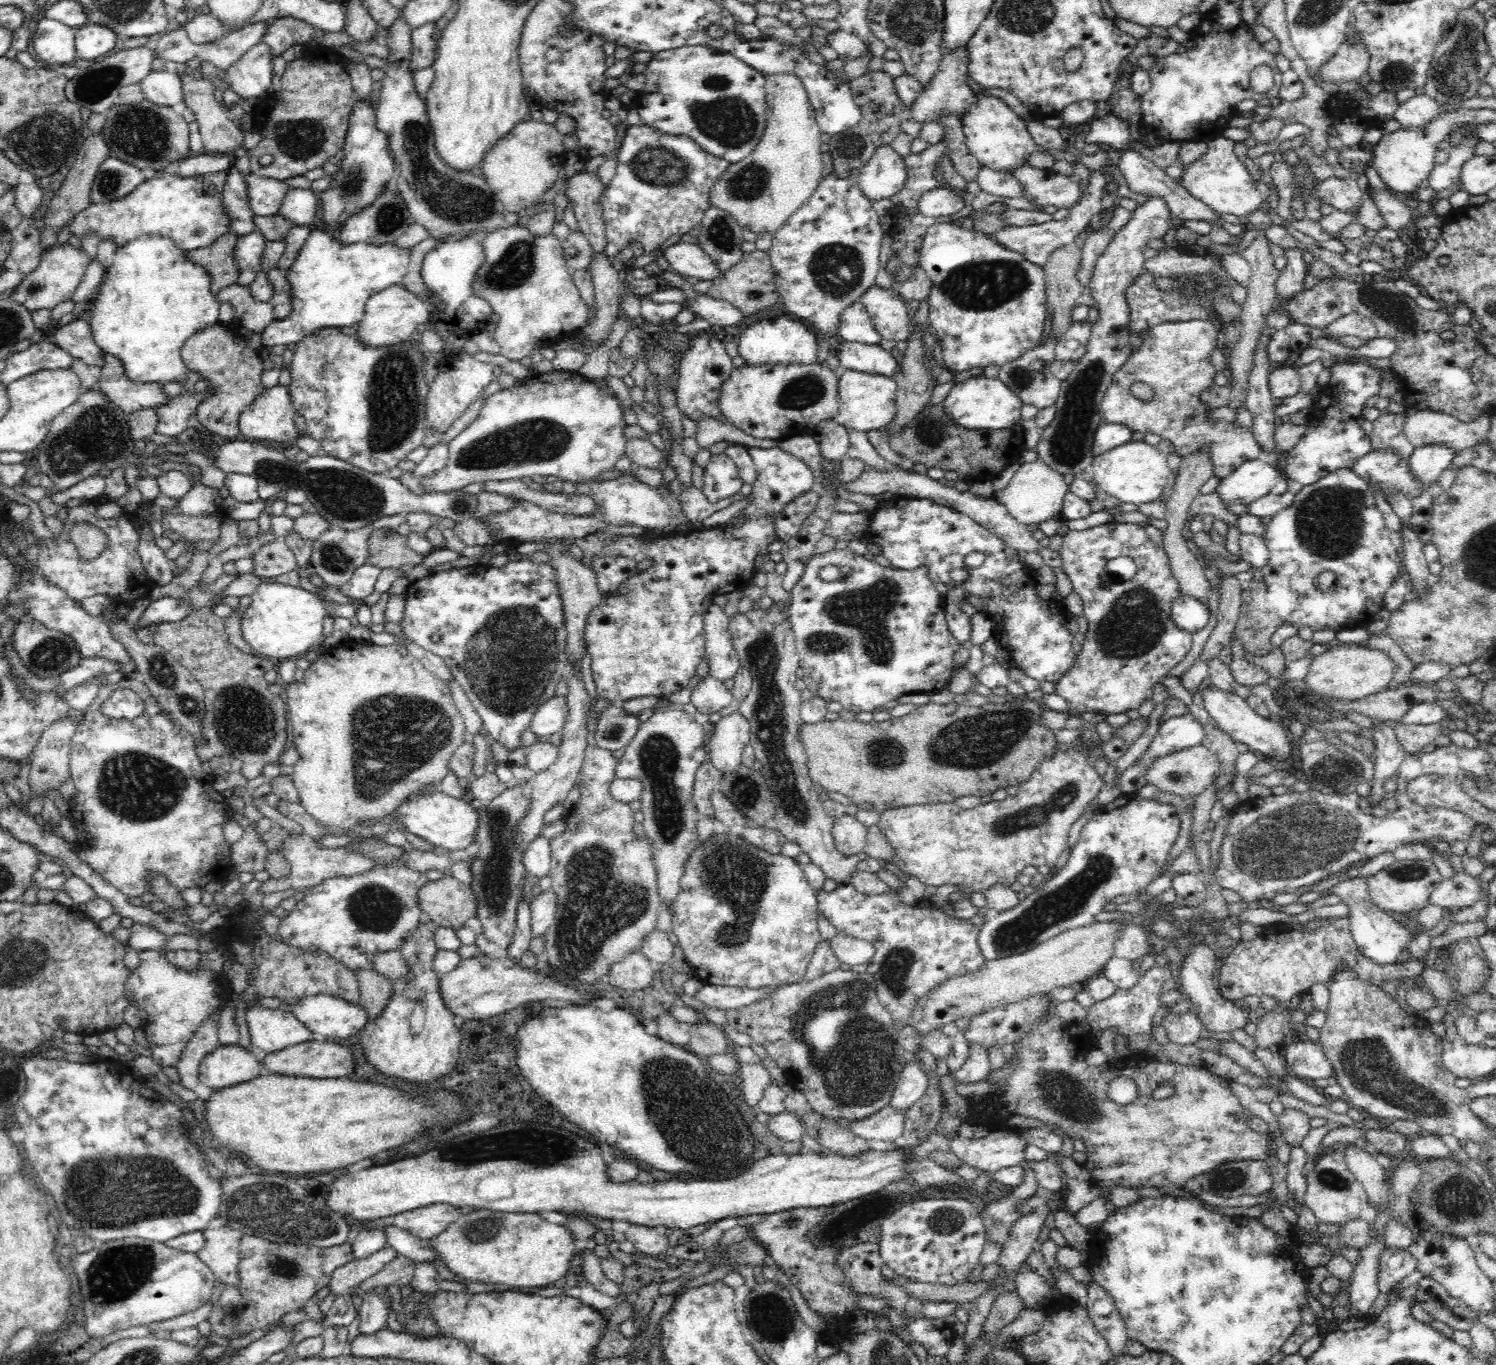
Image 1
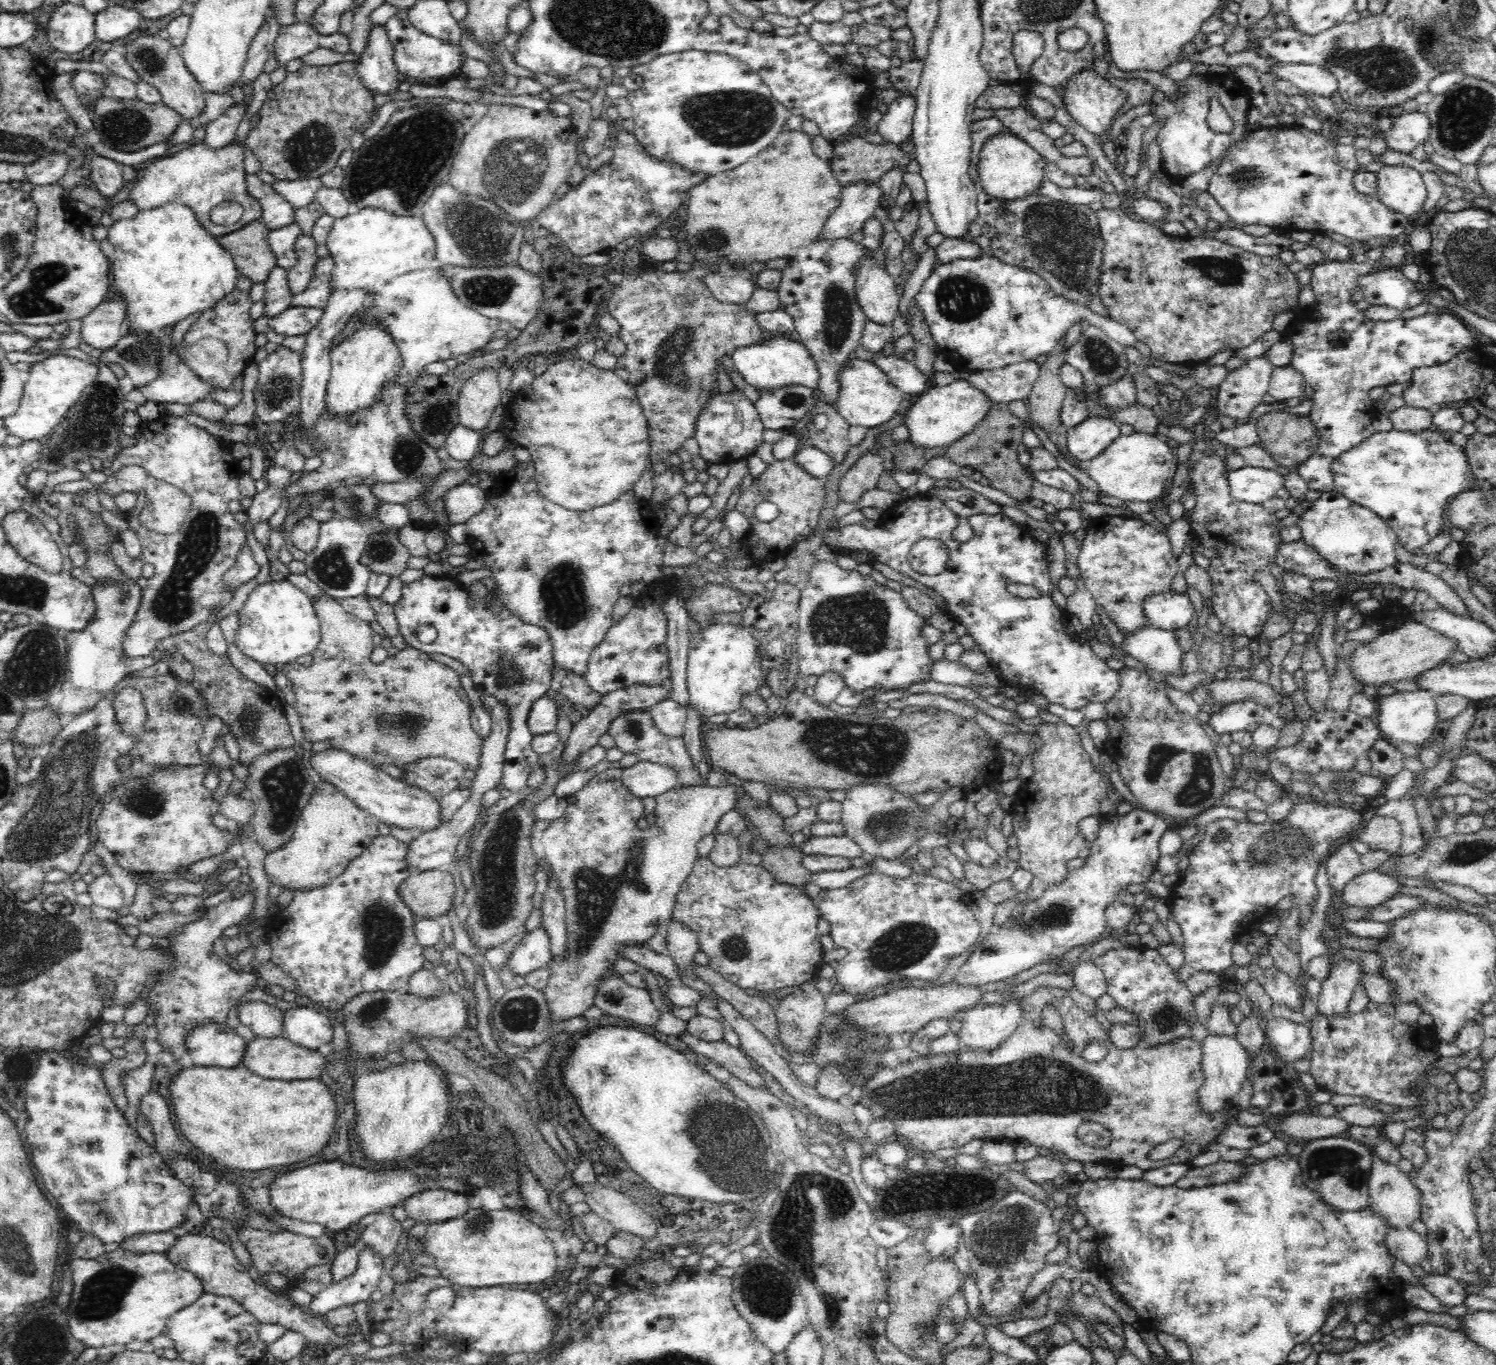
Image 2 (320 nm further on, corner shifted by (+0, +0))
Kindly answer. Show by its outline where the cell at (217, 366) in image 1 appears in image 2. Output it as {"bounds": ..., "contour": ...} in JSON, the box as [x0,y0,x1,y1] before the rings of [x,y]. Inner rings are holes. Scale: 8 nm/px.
{"bounds":[180,287,258,390],"contour":[[[237,287],[232,289],[230,294],[221,298],[212,308],[202,312],[199,319],[191,325],[182,340],[180,348],[180,359],[196,373],[200,379],[214,385],[214,389],[228,390],[232,386],[232,380],[242,374],[244,368],[253,360],[254,353],[258,348],[254,343],[256,331],[254,321],[250,318],[250,306],[254,302],[250,299],[250,291],[244,292]],[[204,338],[216,338],[226,344],[226,360],[212,362],[212,358],[198,358],[190,360],[190,346],[194,346]]]}

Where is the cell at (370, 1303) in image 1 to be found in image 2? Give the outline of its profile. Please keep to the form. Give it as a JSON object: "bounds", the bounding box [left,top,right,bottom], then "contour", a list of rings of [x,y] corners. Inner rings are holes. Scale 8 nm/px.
{"bounds":[359,1211,402,1259],"contour":[[[386,1211],[376,1216],[373,1224],[365,1227],[359,1238],[359,1245],[366,1245],[378,1252],[383,1259],[390,1256],[398,1246],[402,1234],[402,1224]]]}

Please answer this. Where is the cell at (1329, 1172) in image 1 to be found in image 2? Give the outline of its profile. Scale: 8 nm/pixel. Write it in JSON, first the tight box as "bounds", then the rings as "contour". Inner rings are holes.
{"bounds":[1297,1135,1374,1212],"contour":[[[1344,1135],[1314,1139],[1310,1141],[1310,1144],[1302,1147],[1302,1152],[1297,1156],[1301,1179],[1308,1188],[1322,1195],[1324,1203],[1340,1212],[1356,1212],[1368,1207],[1368,1178],[1370,1178],[1372,1156],[1374,1155],[1371,1148],[1360,1142],[1352,1141],[1350,1137]]]}

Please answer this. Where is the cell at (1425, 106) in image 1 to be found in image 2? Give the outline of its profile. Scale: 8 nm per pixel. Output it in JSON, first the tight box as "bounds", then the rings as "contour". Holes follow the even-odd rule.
{"bounds":[1383,112,1431,154],"contour":[[[1410,112],[1393,120],[1393,125],[1383,132],[1387,148],[1409,154],[1429,138],[1431,124],[1422,112]]]}

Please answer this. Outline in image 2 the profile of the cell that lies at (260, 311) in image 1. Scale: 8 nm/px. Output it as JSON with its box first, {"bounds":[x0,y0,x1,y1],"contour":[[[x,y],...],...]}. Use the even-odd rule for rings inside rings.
{"bounds":[262,266,295,319],"contour":[[[278,266],[272,268],[264,283],[265,307],[262,316],[271,319],[290,308],[290,302],[295,294],[290,291],[290,285],[288,285],[288,269]]]}

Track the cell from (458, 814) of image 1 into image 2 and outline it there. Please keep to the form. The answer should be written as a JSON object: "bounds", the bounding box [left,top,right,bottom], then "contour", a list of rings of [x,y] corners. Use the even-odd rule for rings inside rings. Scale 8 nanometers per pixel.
{"bounds":[310,748,441,834],"contour":[[[329,748],[321,752],[313,752],[310,764],[318,772],[321,780],[333,784],[340,789],[341,794],[353,800],[356,806],[389,826],[415,830],[415,834],[440,828],[441,812],[438,798],[423,788],[397,780],[344,749]]]}

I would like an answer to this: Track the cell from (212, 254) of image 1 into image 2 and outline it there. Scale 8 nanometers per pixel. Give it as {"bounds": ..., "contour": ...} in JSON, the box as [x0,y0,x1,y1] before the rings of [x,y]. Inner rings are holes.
{"bounds":[216,219,276,284],"contour":[[[259,219],[240,230],[216,237],[218,243],[230,252],[239,274],[248,277],[252,284],[264,282],[268,272],[276,267],[276,254],[266,239],[270,231]]]}

